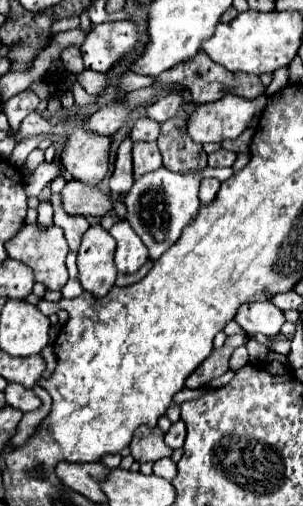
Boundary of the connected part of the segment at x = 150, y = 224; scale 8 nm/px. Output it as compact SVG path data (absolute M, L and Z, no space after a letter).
M165 167L155 169L153 173L145 173L135 179L131 191L125 195L123 203L127 205L127 221L133 231L141 237L141 241L149 249L149 257L157 261L163 251L167 251L181 235L183 227L195 217L199 209L199 183L205 177L211 177L213 169L205 167L197 173L173 173Z

